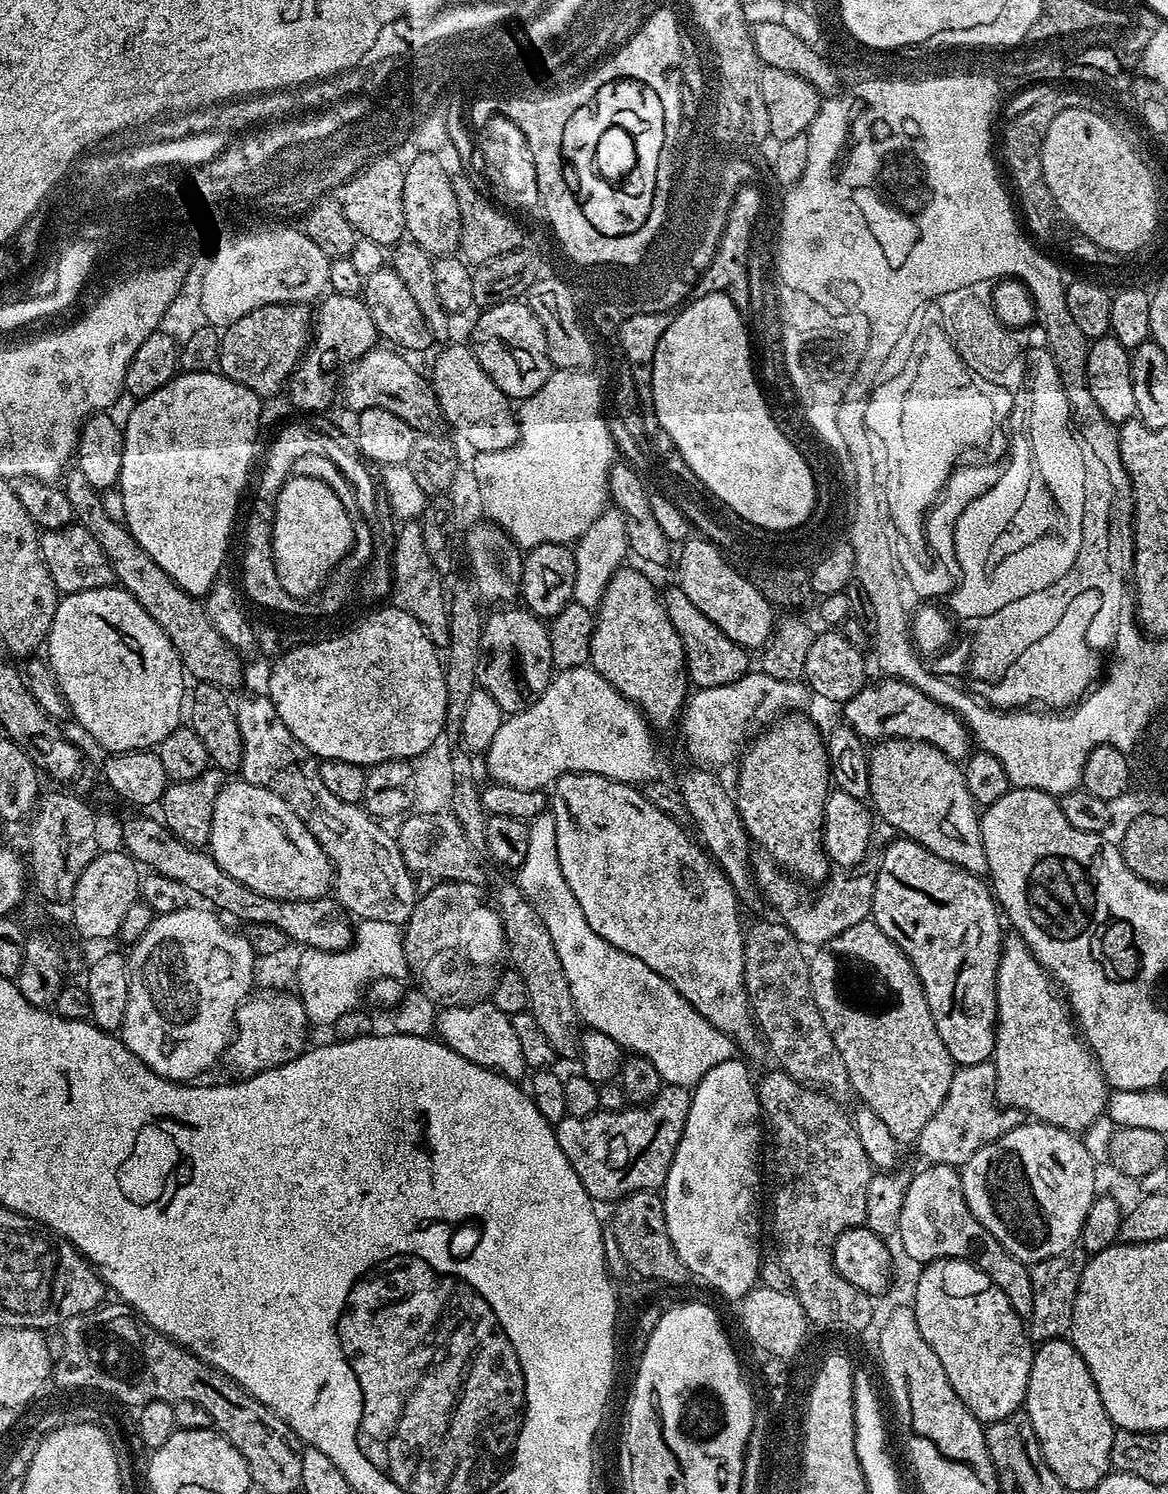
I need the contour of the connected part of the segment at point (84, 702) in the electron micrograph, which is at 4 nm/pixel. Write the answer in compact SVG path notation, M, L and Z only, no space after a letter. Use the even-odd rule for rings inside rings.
M109 586L107 588L95 588L94 590L82 590L81 592L69 592L61 595L60 604L56 607L56 613L54 614L54 622L48 631L47 648L48 667L51 668L56 679L56 685L59 686L60 693L64 696L64 703L68 705L71 719L76 719L105 748L105 753L132 752L135 748L155 749L173 730L181 727L182 713L186 708L186 688L184 692L186 673L184 665L181 664L170 638L158 626L158 622L154 622L154 618L150 618L150 614L146 614L144 607L125 588Z

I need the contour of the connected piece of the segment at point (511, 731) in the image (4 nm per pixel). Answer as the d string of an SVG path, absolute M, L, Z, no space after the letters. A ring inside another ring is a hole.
M590 666L583 668L571 668L565 672L557 671L551 682L546 686L543 694L532 703L529 708L521 712L513 712L503 722L502 726L498 726L498 734L494 734L494 742L488 747L486 759L488 759L488 772L493 781L506 786L518 786L522 790L544 790L549 786L555 785L559 776L565 776L567 772L589 772L590 774L598 774L605 776L611 780L617 780L619 784L631 784L633 786L643 785L643 780L656 780L664 772L664 760L656 753L656 740L653 729L647 720L644 719L643 712L626 699L617 688L610 686L610 682L606 682L606 678L602 678L602 674L598 674Z

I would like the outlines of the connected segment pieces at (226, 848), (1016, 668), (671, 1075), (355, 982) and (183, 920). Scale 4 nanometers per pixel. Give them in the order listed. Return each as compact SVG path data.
M236 778L236 781L225 783L221 788L218 798L214 802L214 814L212 815L212 825L210 826L210 838L207 847L212 853L212 857L218 862L230 878L242 882L242 886L250 886L258 894L266 898L275 900L319 900L329 895L332 887L332 863L326 858L322 846L306 830L306 826L270 790L262 786L254 786L246 782L243 778Z
M1081 590L1072 600L1072 606L1066 608L1066 616L1060 620L1060 624L1054 628L1054 632L1038 638L1036 642L1024 644L1024 648L1010 650L1010 672L1006 674L1002 686L988 686L988 694L983 698L983 703L991 704L1001 710L1024 710L1029 706L1043 706L1048 710L1068 710L1077 702L1084 699L1086 693L1101 679L1102 664L1098 659L1097 649L1088 644L1087 627L1090 620L1097 613L1099 606L1098 597L1094 597L1087 591Z
M557 879L555 883L556 888L540 888L536 880L520 880L518 885L545 922L569 980L570 994L573 995L581 1021L591 1031L610 1034L610 1038L614 1038L621 1048L654 1062L654 1070L658 1070L665 1085L676 1084L680 1088L691 1089L704 1077L706 1070L714 1070L718 1062L726 1062L737 1055L738 1049L732 1037L702 1018L702 1014L698 1014L698 1010L694 1010L694 1006L690 1006L690 1002L686 1002L686 998L682 998L682 994L678 994L678 990L674 990L666 978L650 970L646 962L610 946L610 942L594 934L566 882Z
M362 920L355 925L352 944L348 948L343 948L341 952L304 948L298 958L297 978L294 988L300 997L302 1006L306 1010L309 1021L316 1026L332 1026L340 1015L353 1011L359 1005L356 1003L362 1000L366 992L366 985L371 980L383 976L404 978L408 975L406 954L404 953L404 932L401 925Z
M189 906L178 910L174 914L156 916L151 926L146 930L146 934L142 934L142 938L131 945L130 952L132 952L132 956L129 955L127 957L128 1001L126 1002L126 1018L124 1019L123 1026L120 1027L118 1035L120 1039L124 1041L124 1045L126 1045L147 1068L154 1070L154 1074L158 1074L167 1080L175 1080L177 1082L195 1081L197 1078L203 1077L200 1076L203 1072L210 1071L219 1060L221 1063L222 1057L225 1055L232 1038L238 1006L250 995L254 988L252 971L255 966L256 955L252 952L250 942L239 931L231 932L231 930L220 921L223 919L221 919L215 911L209 910L204 906L199 907L200 908Z

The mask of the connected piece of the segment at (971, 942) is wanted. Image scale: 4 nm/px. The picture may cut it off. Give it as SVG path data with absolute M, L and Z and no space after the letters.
M896 838L883 851L877 885L872 894L871 919L901 950L908 955L924 987L926 1002L938 1026L938 1038L950 1050L953 1061L961 1064L983 1064L993 1059L996 1050L996 975L1000 961L1000 945L1005 933L1000 932L1002 912L991 887L956 864L930 854L918 842Z

